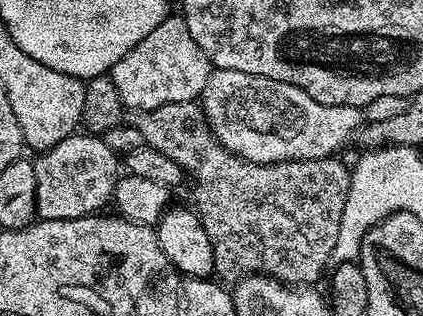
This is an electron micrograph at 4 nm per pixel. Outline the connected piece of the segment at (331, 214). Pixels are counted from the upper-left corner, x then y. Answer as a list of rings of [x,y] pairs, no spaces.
[[[198,102],[193,103],[170,103],[161,105],[157,109],[148,111],[131,111],[129,122],[132,127],[136,127],[141,133],[146,146],[157,149],[157,153],[165,153],[169,161],[177,161],[185,173],[189,173],[189,179],[195,182],[195,203],[194,210],[199,216],[199,220],[205,225],[205,233],[209,233],[209,241],[213,245],[213,261],[215,262],[215,275],[220,280],[238,281],[244,279],[246,275],[269,275],[273,279],[288,285],[315,285],[318,284],[319,274],[323,270],[328,270],[332,262],[331,254],[337,245],[337,233],[341,229],[341,213],[345,213],[345,201],[351,188],[351,172],[348,164],[343,164],[339,157],[329,159],[290,159],[284,163],[250,163],[248,159],[243,159],[239,155],[229,153],[229,149],[222,147],[211,134],[207,118],[202,106]]]

